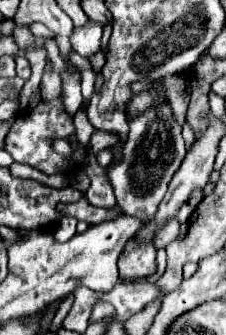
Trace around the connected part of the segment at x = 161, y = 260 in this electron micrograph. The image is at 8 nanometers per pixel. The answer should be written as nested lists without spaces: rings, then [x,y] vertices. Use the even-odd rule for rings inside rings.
[[[165,249],[157,250],[156,262],[158,269],[154,275],[147,279],[138,279],[136,281],[133,281],[132,283],[155,283],[160,278],[167,266],[167,254]]]

